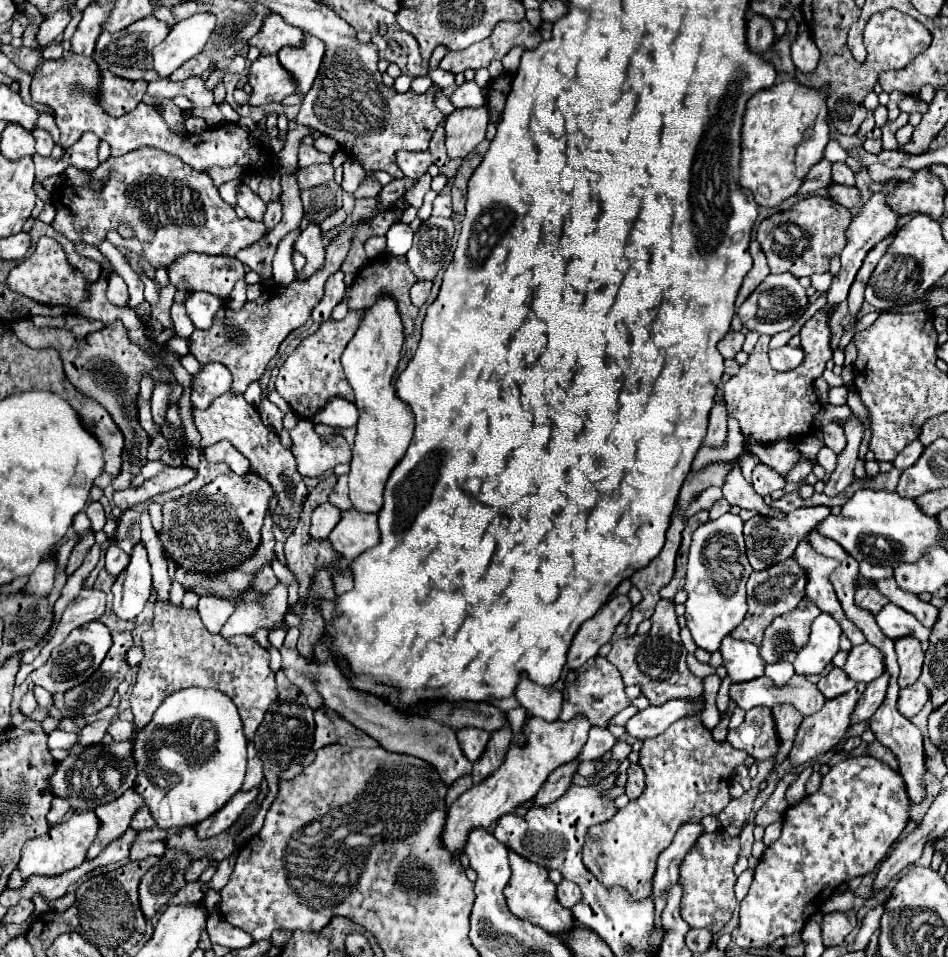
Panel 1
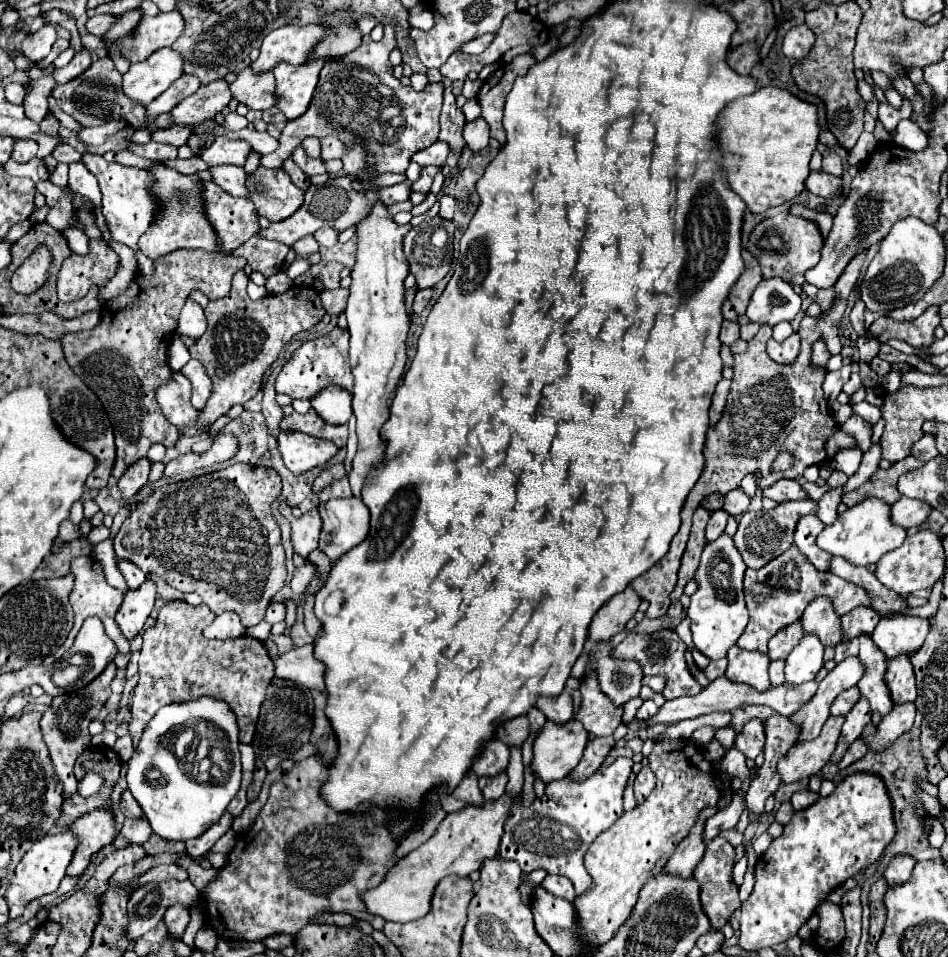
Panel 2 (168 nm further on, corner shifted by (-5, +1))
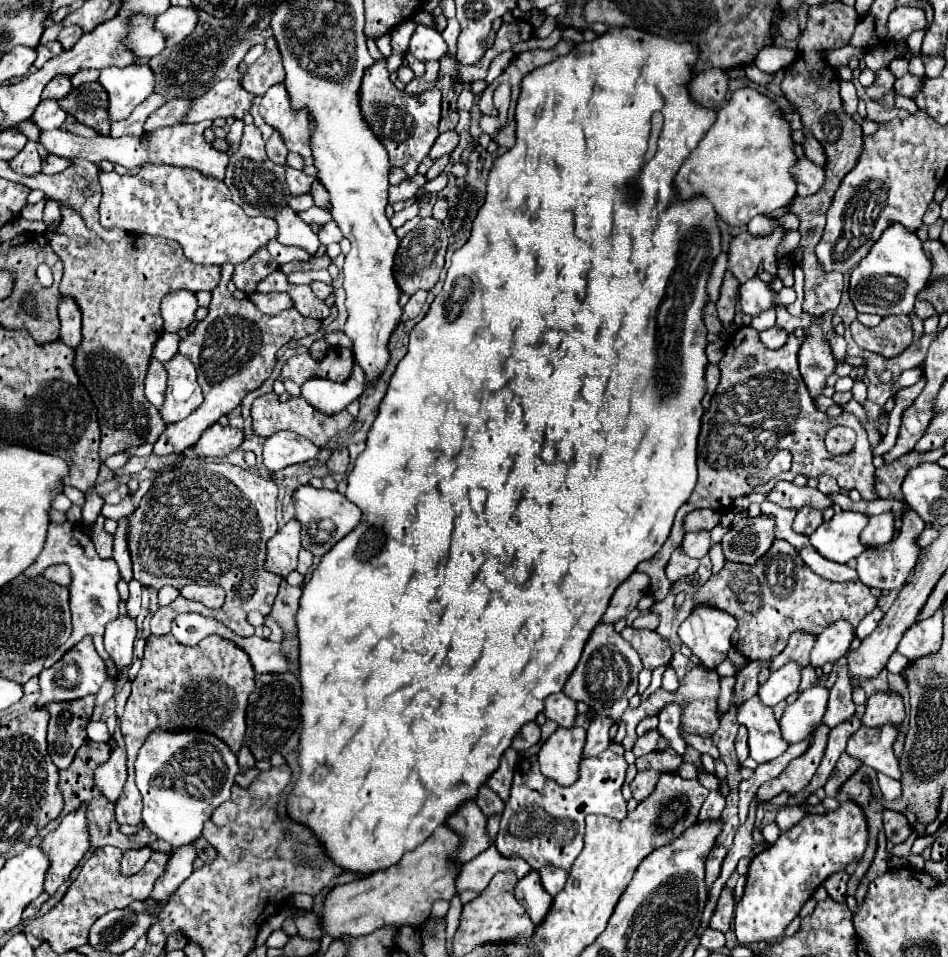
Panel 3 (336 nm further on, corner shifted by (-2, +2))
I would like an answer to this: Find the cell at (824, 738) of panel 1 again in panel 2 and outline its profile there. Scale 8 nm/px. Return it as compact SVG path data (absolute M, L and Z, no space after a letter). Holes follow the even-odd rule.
M829 717L817 739L795 745L785 755L785 759L779 759L777 773L779 773L781 781L793 783L793 781L809 779L811 775L819 773L835 751L843 721L845 721L843 717Z

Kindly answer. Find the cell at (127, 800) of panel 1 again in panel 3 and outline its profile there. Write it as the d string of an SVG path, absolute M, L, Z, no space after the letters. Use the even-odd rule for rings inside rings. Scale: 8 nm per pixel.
M80 806L72 810L72 814L66 814L60 826L52 830L40 844L44 850L48 850L48 858L52 858L52 866L44 884L48 894L54 894L70 878L70 872L92 846L86 810L88 806Z

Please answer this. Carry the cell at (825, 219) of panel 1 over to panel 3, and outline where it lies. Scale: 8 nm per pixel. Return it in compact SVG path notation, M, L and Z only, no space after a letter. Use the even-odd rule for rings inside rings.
M774 218L776 228L766 236L752 236L750 232L742 232L730 242L730 258L728 270L736 274L738 282L758 276L760 272L776 274L778 270L778 246L786 236L786 230Z

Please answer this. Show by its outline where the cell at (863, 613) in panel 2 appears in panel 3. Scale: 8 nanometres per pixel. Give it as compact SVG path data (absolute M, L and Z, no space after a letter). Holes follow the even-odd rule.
M846 620L834 622L818 636L816 646L812 648L810 662L814 666L822 666L826 662L836 662L838 658L848 654L854 638L856 638L856 628L852 628L850 622L846 622Z

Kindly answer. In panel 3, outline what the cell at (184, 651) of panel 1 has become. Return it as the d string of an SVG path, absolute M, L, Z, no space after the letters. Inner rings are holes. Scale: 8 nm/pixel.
M172 634L148 636L142 658L142 668L132 680L132 694L122 714L122 734L128 754L128 782L116 804L116 822L138 826L142 822L142 802L132 782L132 766L148 730L156 726L188 726L188 730L206 730L224 738L238 754L246 732L248 696L256 688L256 672L250 656L234 642L210 636L196 646L180 644Z

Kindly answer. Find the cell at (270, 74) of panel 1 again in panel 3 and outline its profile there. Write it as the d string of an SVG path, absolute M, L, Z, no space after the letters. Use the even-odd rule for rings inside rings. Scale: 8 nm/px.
M220 80L212 90L194 100L192 110L184 118L184 122L202 122L216 118L244 118L250 110L254 96L246 92L238 80Z

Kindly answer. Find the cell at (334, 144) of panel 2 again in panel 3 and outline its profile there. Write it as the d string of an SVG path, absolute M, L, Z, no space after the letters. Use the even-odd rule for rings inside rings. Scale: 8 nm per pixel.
M278 82L276 86L270 86L260 102L260 114L262 118L280 130L288 150L302 154L304 158L312 156L312 144L310 144L310 120L308 110L300 108L294 110L290 102L290 94L284 86L284 82Z

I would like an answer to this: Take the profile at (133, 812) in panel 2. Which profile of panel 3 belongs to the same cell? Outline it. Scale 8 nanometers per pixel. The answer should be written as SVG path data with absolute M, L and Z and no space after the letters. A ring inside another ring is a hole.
M114 748L110 754L110 760L104 766L96 768L96 774L94 774L96 788L104 794L104 798L108 798L108 802L116 804L126 784L126 778L128 778L126 752L122 748Z

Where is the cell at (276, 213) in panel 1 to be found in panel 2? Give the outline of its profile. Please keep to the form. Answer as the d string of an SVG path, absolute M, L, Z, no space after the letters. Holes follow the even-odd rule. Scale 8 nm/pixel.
M259 165L255 173L247 173L247 191L257 215L273 223L291 217L303 203L303 191L291 183L283 169L271 171Z

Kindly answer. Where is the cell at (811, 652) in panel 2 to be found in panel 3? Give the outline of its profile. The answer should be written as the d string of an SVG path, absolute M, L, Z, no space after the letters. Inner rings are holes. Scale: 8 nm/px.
M792 660L792 662L786 662L780 670L772 672L768 682L760 684L758 694L762 702L766 702L768 706L776 706L788 694L798 690L800 680L802 680L802 666L796 660Z

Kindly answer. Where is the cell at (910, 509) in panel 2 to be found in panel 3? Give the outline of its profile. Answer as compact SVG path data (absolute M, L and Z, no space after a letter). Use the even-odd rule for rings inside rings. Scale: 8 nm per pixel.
M886 510L878 516L872 516L868 526L864 528L864 542L868 542L870 548L888 544L894 534L894 520L896 520L896 516L892 510Z

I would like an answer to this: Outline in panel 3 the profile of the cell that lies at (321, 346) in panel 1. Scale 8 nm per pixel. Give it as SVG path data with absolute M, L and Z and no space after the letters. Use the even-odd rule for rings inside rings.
M332 346L322 358L314 358L310 352L302 352L292 356L278 380L292 380L298 386L312 378L328 378L334 382L346 382L352 374L354 362L352 362L352 350L344 346Z

